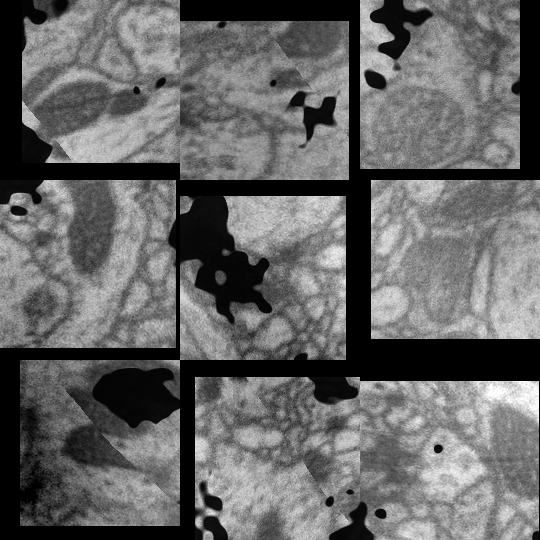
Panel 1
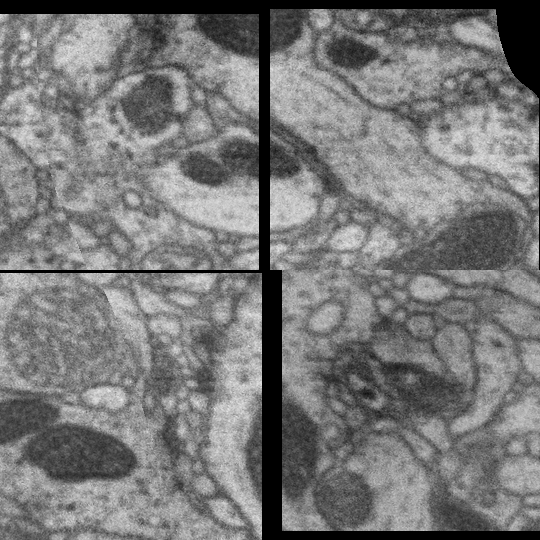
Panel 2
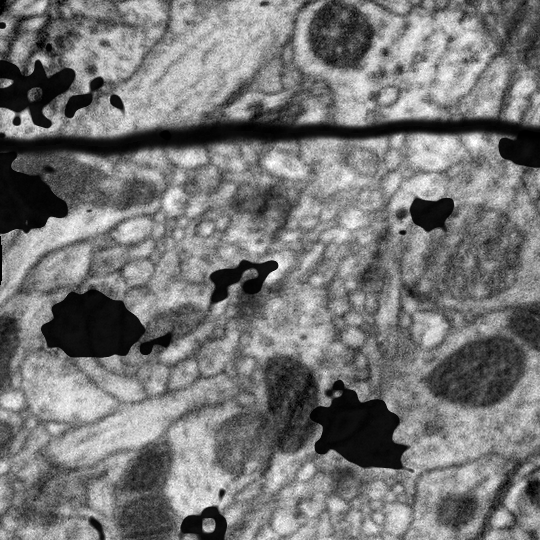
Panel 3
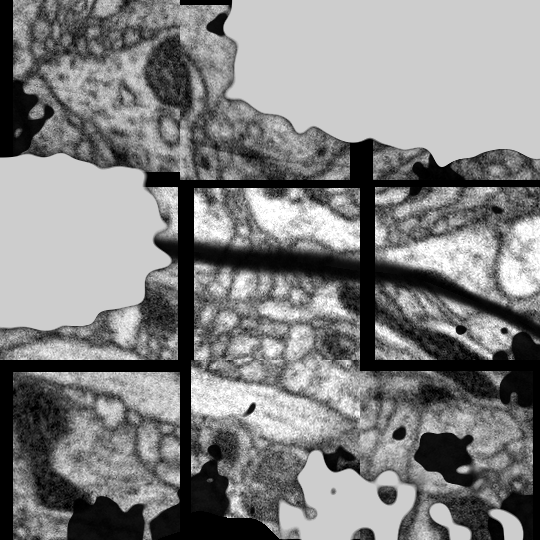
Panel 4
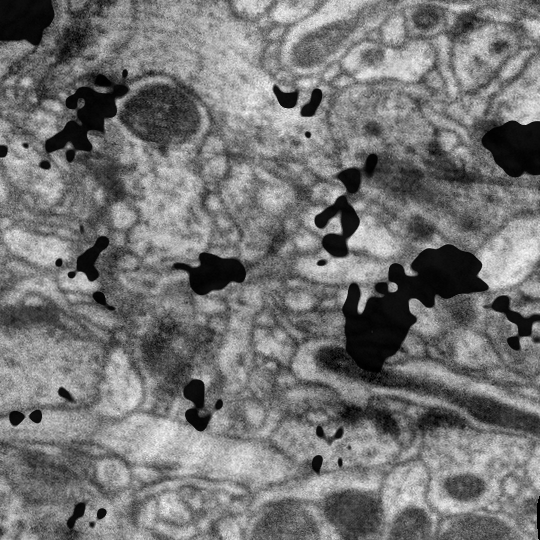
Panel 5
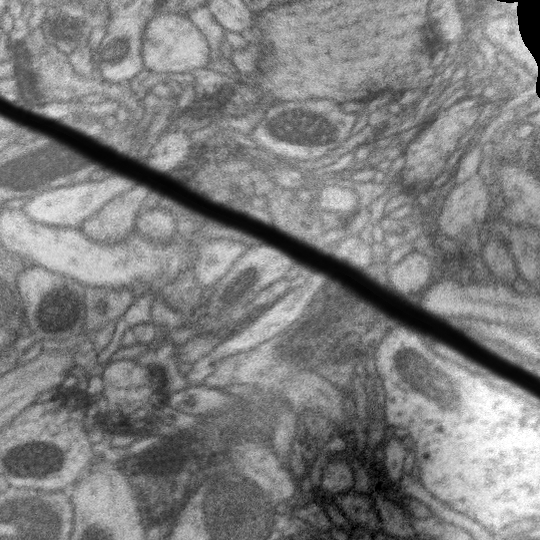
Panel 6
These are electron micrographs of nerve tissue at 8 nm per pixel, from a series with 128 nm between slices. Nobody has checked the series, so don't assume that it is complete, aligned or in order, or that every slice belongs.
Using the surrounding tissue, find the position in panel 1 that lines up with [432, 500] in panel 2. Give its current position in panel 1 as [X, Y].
[487, 310]

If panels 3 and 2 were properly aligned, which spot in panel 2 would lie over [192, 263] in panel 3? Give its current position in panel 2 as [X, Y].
[366, 321]

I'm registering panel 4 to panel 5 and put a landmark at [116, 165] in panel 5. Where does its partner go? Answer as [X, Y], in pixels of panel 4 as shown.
[136, 131]

